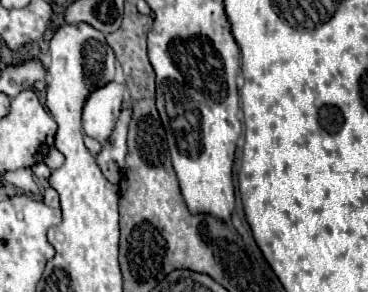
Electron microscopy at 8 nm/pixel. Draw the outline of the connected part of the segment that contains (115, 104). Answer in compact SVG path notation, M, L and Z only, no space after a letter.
M109 82L109 86L93 90L83 106L83 132L101 144L107 142L121 112L123 98L125 84L119 82Z

